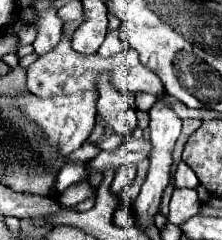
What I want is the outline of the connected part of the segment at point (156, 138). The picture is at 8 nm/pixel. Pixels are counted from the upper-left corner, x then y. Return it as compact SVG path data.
M156 102L150 110L150 144L152 144L152 152L150 152L150 166L148 166L148 176L146 182L142 184L142 190L134 202L134 206L140 210L136 212L136 216L140 216L142 224L148 222L148 216L154 216L158 210L158 202L162 198L164 188L170 182L170 170L172 170L172 152L174 152L174 144L180 136L180 118L164 104L164 102Z

